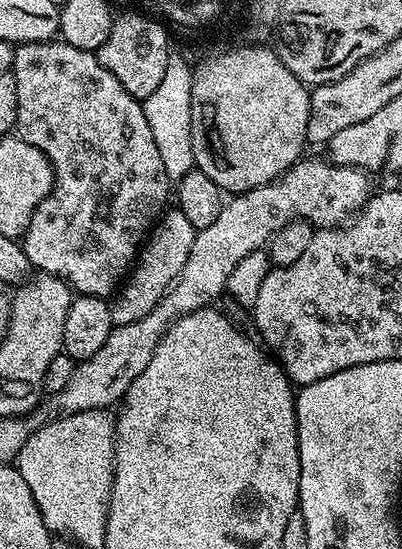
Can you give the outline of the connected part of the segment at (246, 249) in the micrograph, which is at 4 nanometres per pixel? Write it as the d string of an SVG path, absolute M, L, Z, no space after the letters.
M303 158L273 182L265 184L263 187L257 187L255 190L232 195L222 205L219 218L215 218L215 222L211 222L211 226L200 229L194 235L189 257L183 266L181 275L177 277L173 287L166 292L164 298L143 318L126 324L114 324L111 334L107 334L107 342L103 342L98 353L91 358L80 361L74 367L71 379L67 381L67 386L63 386L63 390L52 393L50 400L53 401L49 404L50 410L53 411L53 414L60 413L63 416L70 416L87 410L95 410L96 412L109 410L112 409L112 404L113 407L120 405L131 386L131 382L135 382L135 378L139 378L139 374L143 374L143 370L147 370L147 362L151 362L151 354L155 354L159 342L165 336L165 331L179 317L217 302L213 300L223 296L231 272L239 262L242 262L252 252L264 249L269 241L277 235L278 230L286 228L293 220L303 219L306 224L312 224L317 230L335 228L346 223L356 215L357 211L360 211L362 205L369 199L371 195L369 180L370 177L358 168L343 167L323 158L322 160Z

